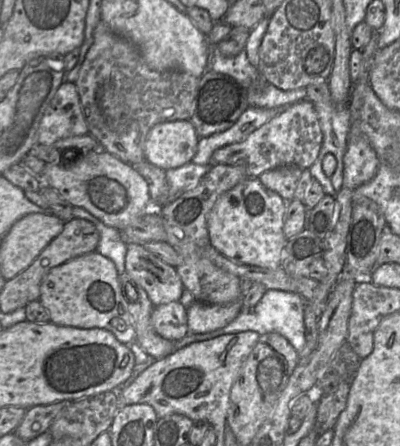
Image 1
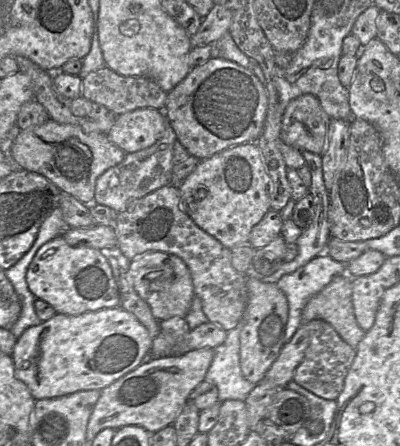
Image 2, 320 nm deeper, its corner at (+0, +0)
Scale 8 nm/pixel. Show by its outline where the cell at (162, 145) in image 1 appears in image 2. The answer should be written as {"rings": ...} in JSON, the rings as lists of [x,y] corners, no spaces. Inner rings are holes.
{"rings":[[[139,108],[117,115],[108,138],[126,154],[152,146],[164,134],[164,110]]]}

